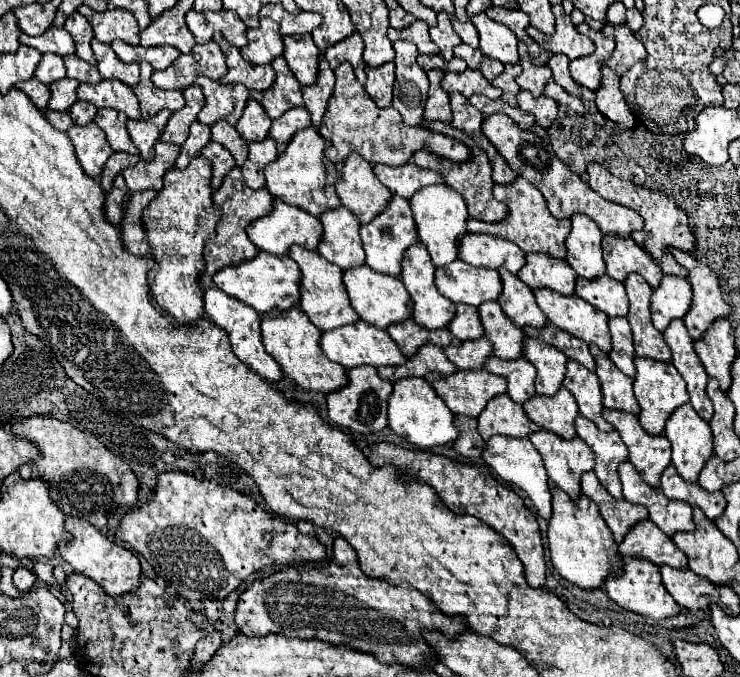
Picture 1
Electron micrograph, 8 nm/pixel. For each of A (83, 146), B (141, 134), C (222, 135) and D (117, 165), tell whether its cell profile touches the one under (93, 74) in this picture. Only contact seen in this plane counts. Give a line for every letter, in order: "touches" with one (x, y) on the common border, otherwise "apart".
A: apart
B: apart
C: apart
D: apart

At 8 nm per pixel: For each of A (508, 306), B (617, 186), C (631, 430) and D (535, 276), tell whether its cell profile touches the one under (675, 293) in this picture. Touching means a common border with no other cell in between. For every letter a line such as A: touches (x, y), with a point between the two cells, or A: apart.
A: apart
B: touches (675, 275)
C: apart
D: apart

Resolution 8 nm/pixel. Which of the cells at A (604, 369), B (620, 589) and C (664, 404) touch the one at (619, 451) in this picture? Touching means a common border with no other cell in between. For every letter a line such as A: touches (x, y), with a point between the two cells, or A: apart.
A: apart
B: apart
C: apart

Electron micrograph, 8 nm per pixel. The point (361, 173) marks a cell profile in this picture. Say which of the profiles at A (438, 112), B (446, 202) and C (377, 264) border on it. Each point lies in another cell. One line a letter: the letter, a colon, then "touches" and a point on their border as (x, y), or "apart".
A: apart
B: apart
C: touches (379, 213)

